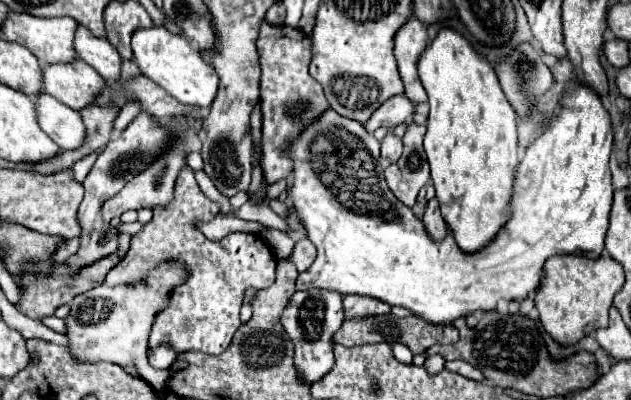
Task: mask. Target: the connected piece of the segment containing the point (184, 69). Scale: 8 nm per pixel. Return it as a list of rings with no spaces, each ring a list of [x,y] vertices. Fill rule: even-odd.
[[[163,26],[139,28],[131,36],[131,48],[141,74],[145,74],[155,84],[159,84],[167,94],[175,96],[175,100],[201,108],[211,106],[217,92],[219,76],[213,66],[201,60],[199,52],[185,38],[181,38],[179,34],[171,34]]]

